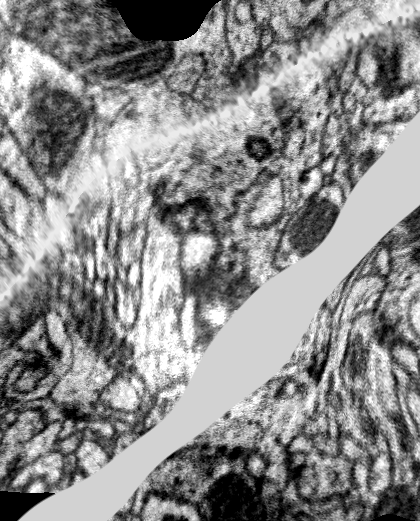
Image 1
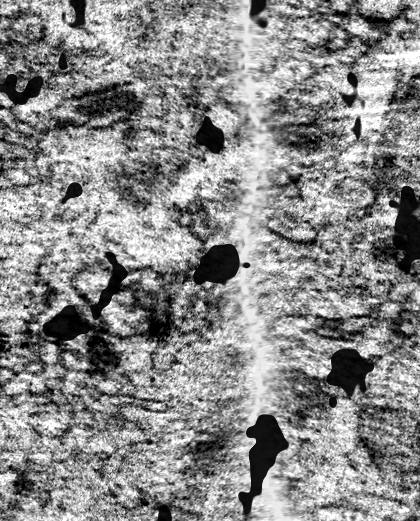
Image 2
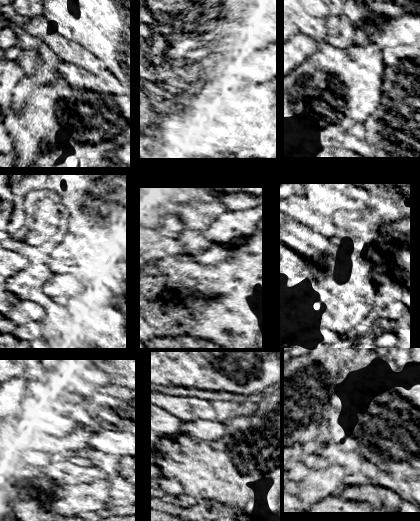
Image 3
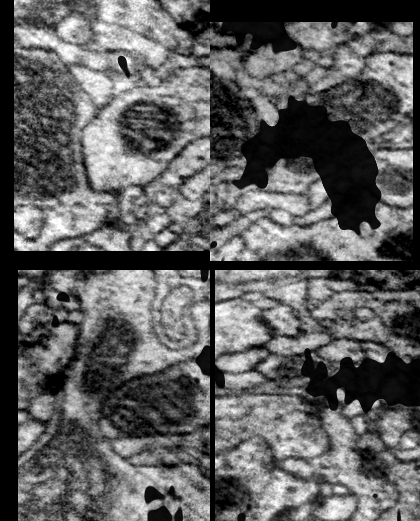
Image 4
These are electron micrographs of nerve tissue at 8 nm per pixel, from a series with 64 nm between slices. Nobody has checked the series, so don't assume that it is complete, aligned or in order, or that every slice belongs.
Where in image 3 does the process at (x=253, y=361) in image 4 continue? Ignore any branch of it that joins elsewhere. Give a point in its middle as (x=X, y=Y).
(x=207, y=430)

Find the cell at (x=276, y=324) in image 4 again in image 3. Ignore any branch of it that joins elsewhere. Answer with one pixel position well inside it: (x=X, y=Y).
(x=129, y=467)

